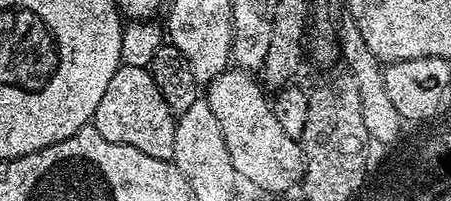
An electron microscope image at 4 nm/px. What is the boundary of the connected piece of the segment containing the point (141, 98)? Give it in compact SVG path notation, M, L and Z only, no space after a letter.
M121 64L120 69L114 71L114 79L110 79L102 100L98 102L94 127L102 139L110 139L110 143L122 143L126 147L138 147L138 151L154 155L154 159L171 161L174 155L176 117L166 99L162 99L158 83L154 83L151 73L142 67Z

